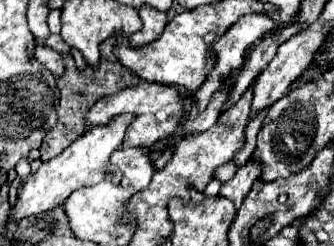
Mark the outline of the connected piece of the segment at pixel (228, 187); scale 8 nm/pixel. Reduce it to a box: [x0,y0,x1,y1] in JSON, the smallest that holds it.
[220,160,262,208]

